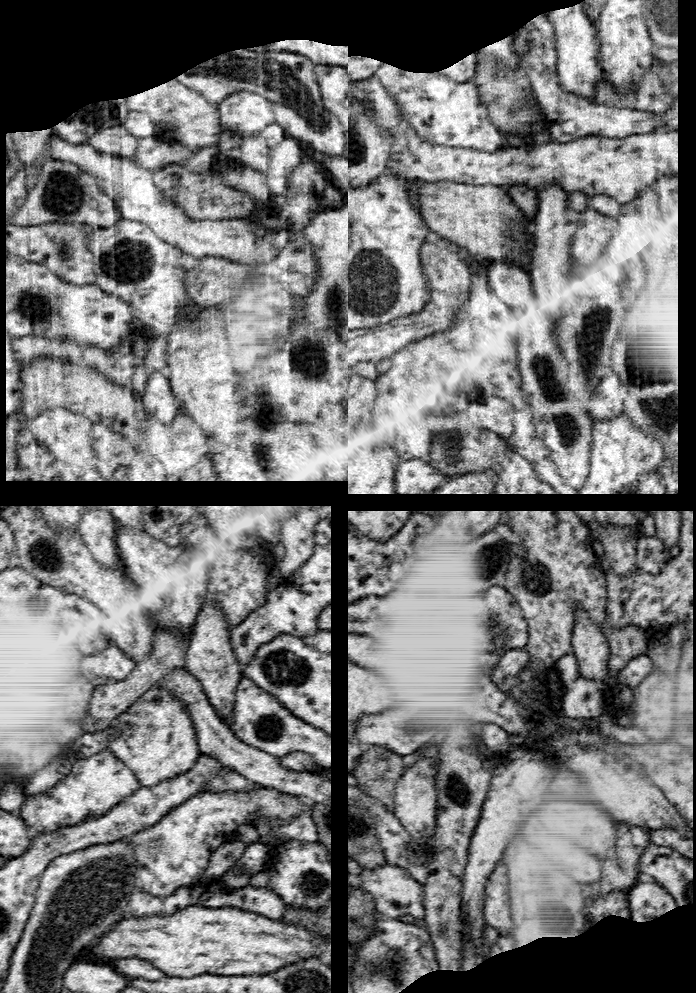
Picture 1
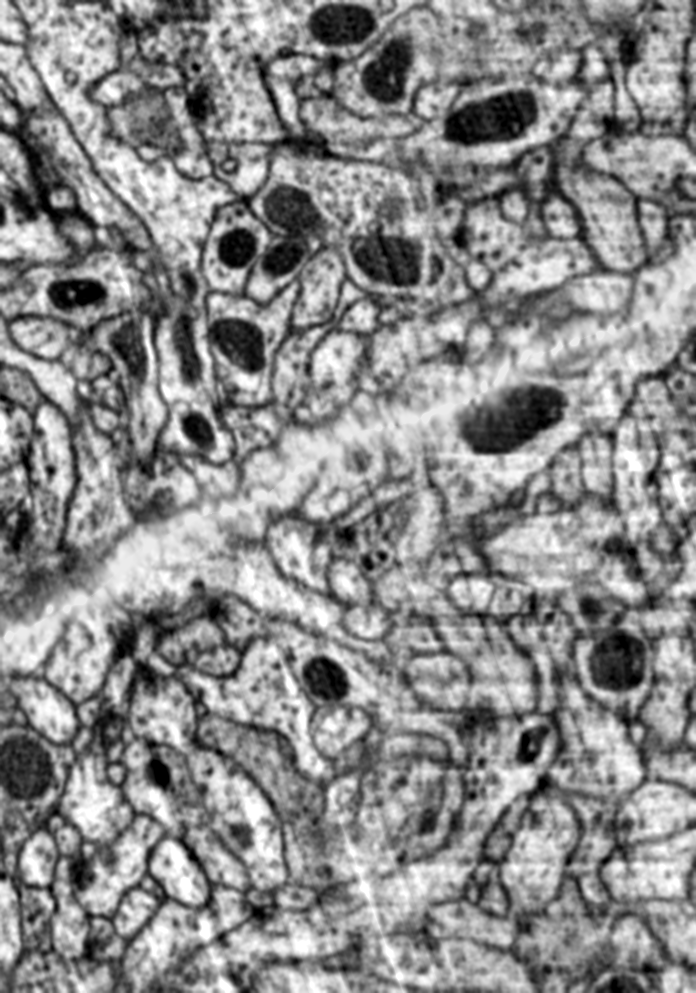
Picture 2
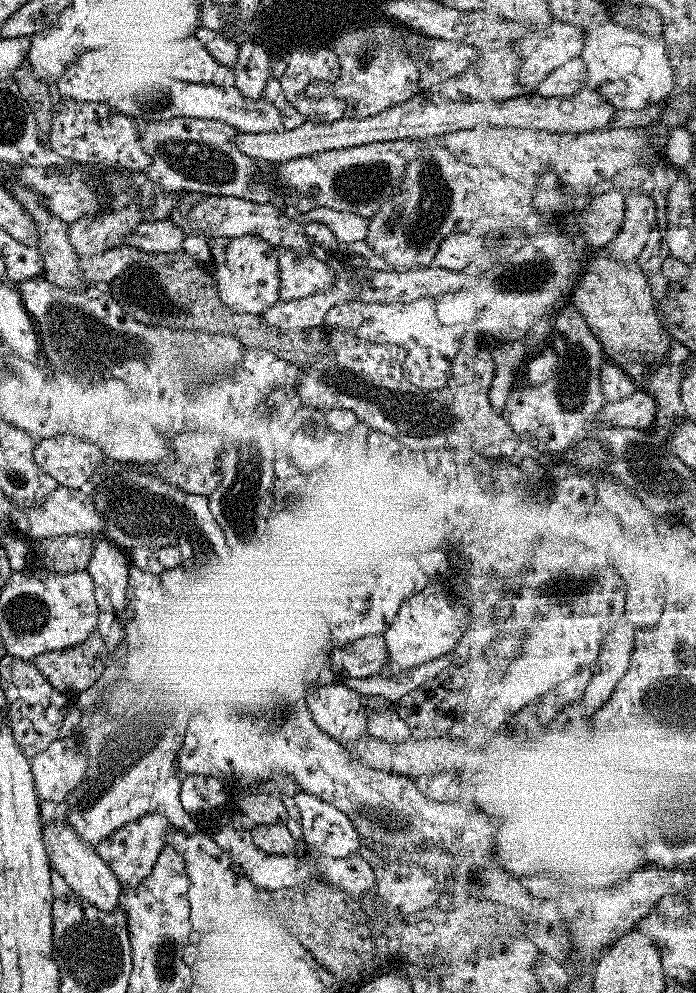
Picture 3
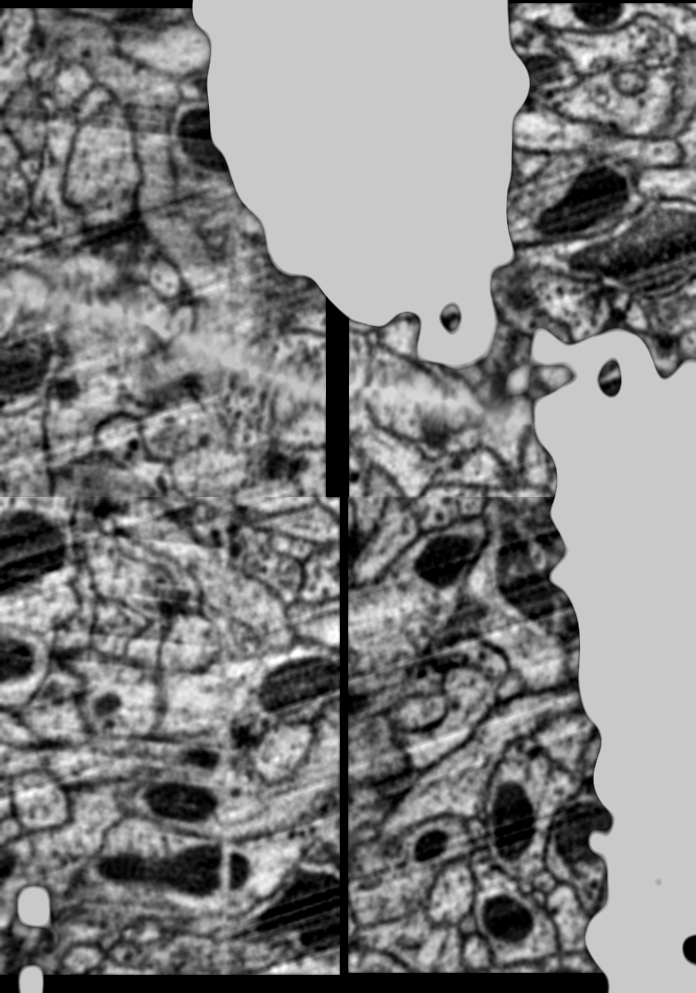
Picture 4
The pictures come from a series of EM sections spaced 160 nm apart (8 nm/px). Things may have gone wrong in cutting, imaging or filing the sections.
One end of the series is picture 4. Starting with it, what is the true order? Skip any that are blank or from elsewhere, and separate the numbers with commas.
4, 3, 2, 1

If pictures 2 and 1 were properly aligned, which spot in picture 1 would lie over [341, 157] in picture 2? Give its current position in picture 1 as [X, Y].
[576, 518]

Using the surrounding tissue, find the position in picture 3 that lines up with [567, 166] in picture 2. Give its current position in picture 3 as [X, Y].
[604, 315]

